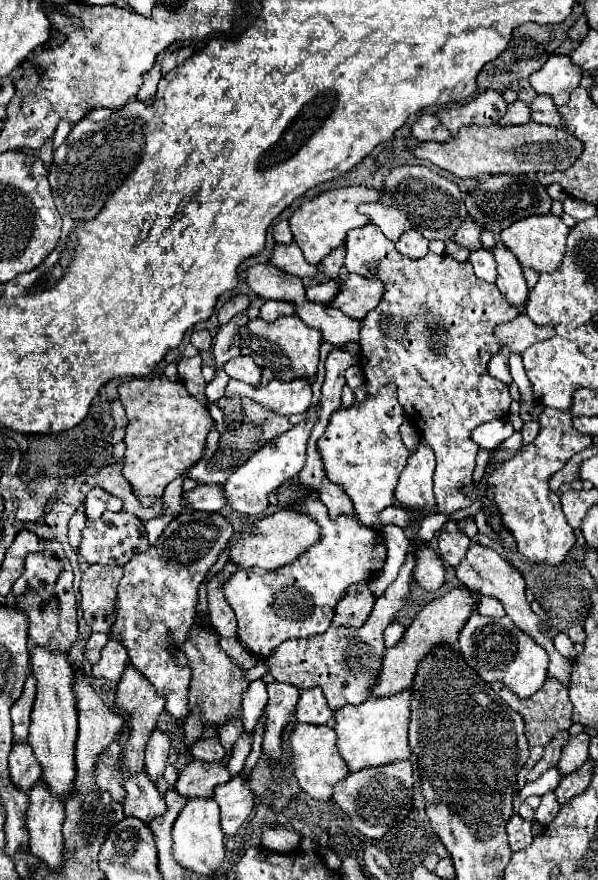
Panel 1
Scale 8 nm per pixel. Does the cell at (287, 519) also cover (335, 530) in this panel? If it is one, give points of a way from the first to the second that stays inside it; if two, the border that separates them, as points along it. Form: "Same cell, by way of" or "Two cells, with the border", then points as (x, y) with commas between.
Two cells, with the border (239, 568), (274, 570), (292, 563), (302, 553), (309, 551), (317, 542), (320, 542), (323, 527)

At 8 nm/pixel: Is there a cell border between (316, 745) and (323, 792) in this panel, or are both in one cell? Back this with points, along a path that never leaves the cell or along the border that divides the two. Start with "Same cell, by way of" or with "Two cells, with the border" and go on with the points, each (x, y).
Same cell, by way of (323, 773)

